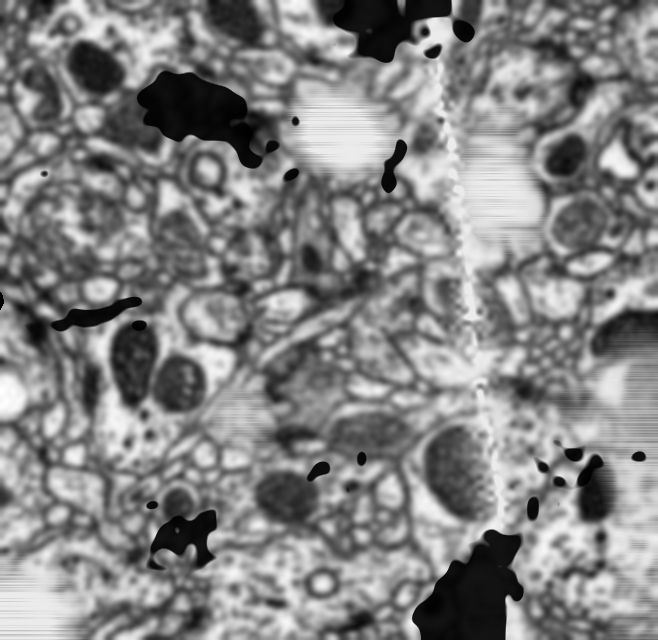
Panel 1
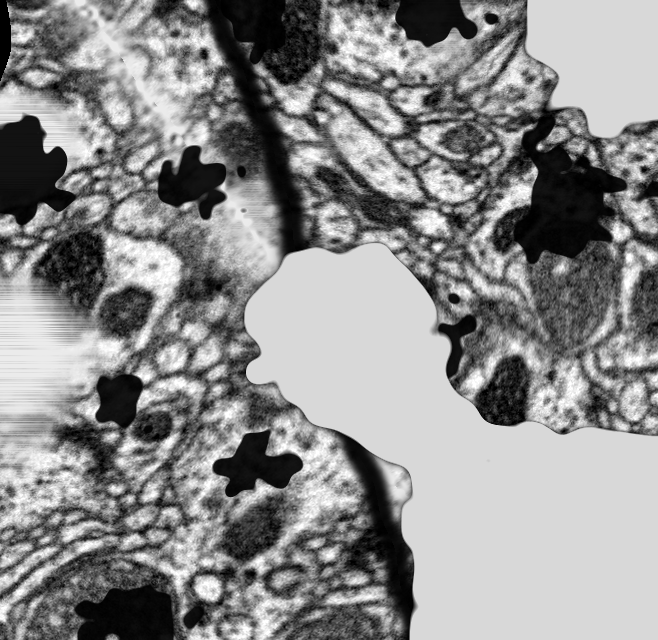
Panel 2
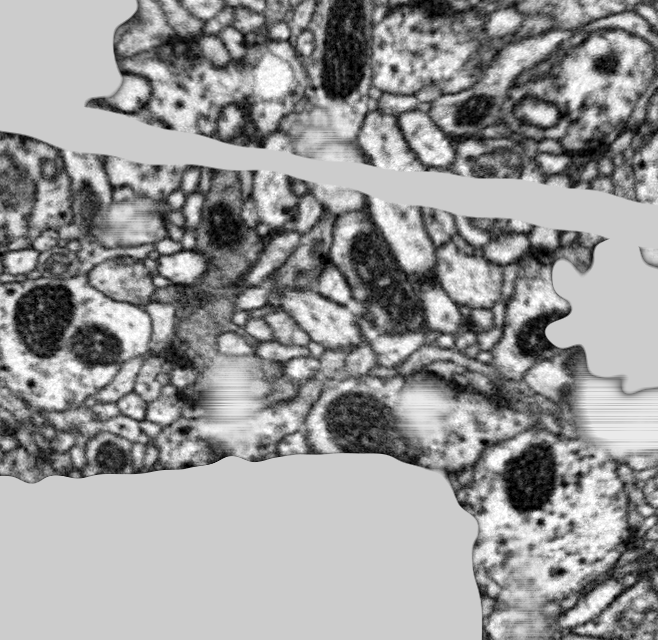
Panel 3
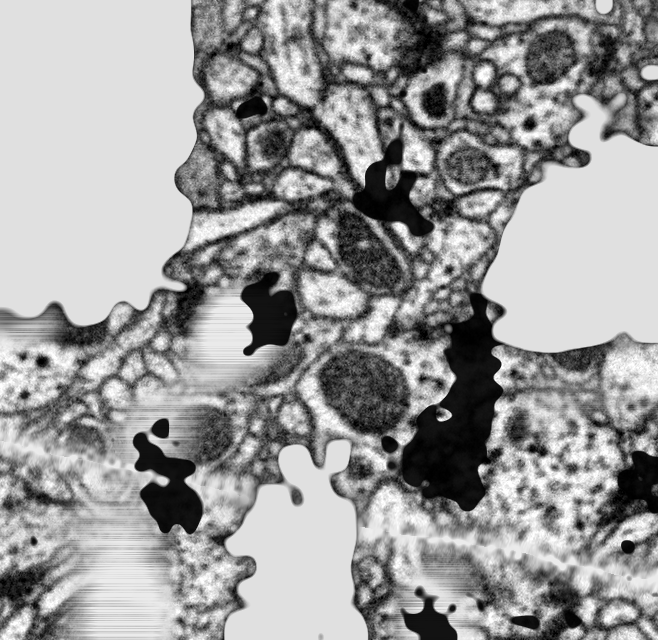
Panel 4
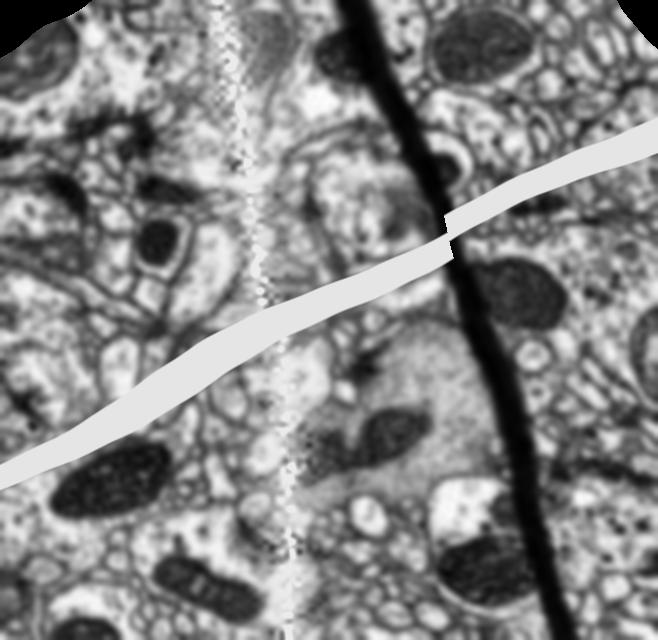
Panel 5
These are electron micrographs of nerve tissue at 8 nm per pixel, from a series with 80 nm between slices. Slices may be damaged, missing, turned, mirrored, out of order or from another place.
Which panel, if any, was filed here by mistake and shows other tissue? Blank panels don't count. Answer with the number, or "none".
none

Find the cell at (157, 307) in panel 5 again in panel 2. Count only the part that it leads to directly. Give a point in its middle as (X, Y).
(411, 153)

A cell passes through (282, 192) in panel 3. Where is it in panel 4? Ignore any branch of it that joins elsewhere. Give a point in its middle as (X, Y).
(229, 135)

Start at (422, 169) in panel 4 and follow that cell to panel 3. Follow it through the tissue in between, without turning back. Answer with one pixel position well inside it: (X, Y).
(433, 147)

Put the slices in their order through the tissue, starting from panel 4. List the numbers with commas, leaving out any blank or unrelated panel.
4, 1, 3, 2, 5

